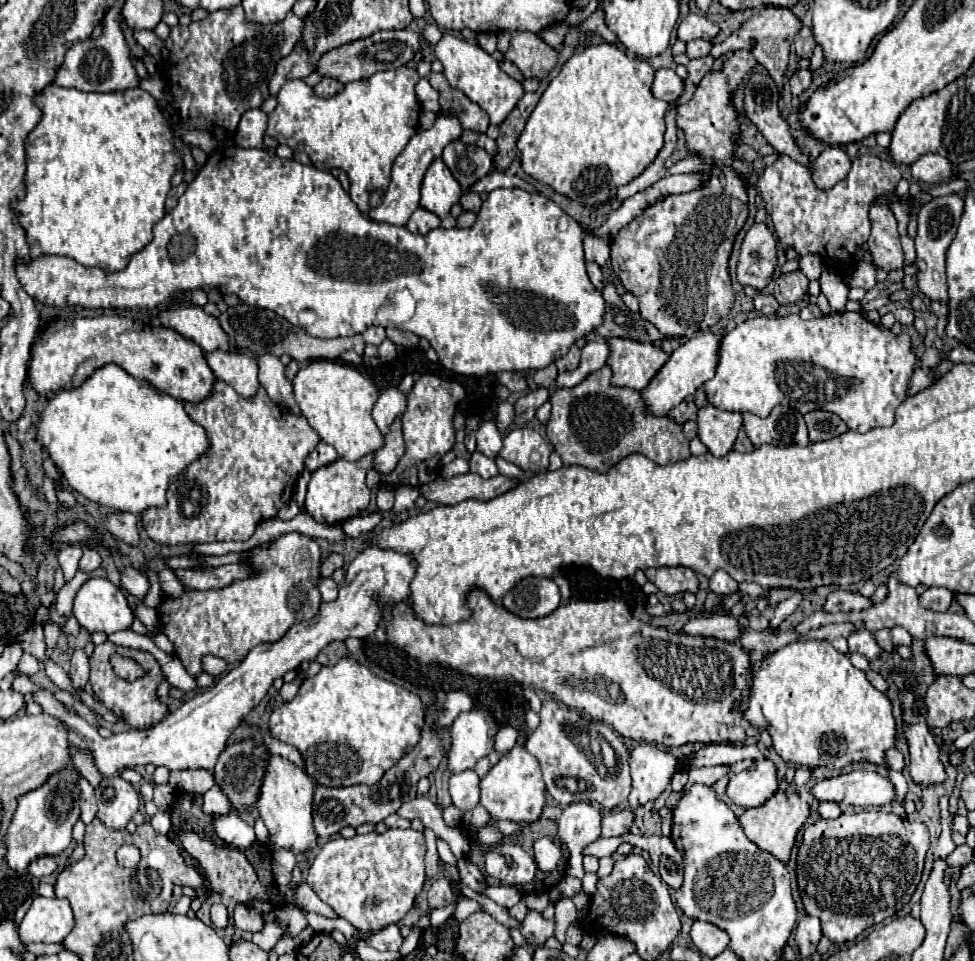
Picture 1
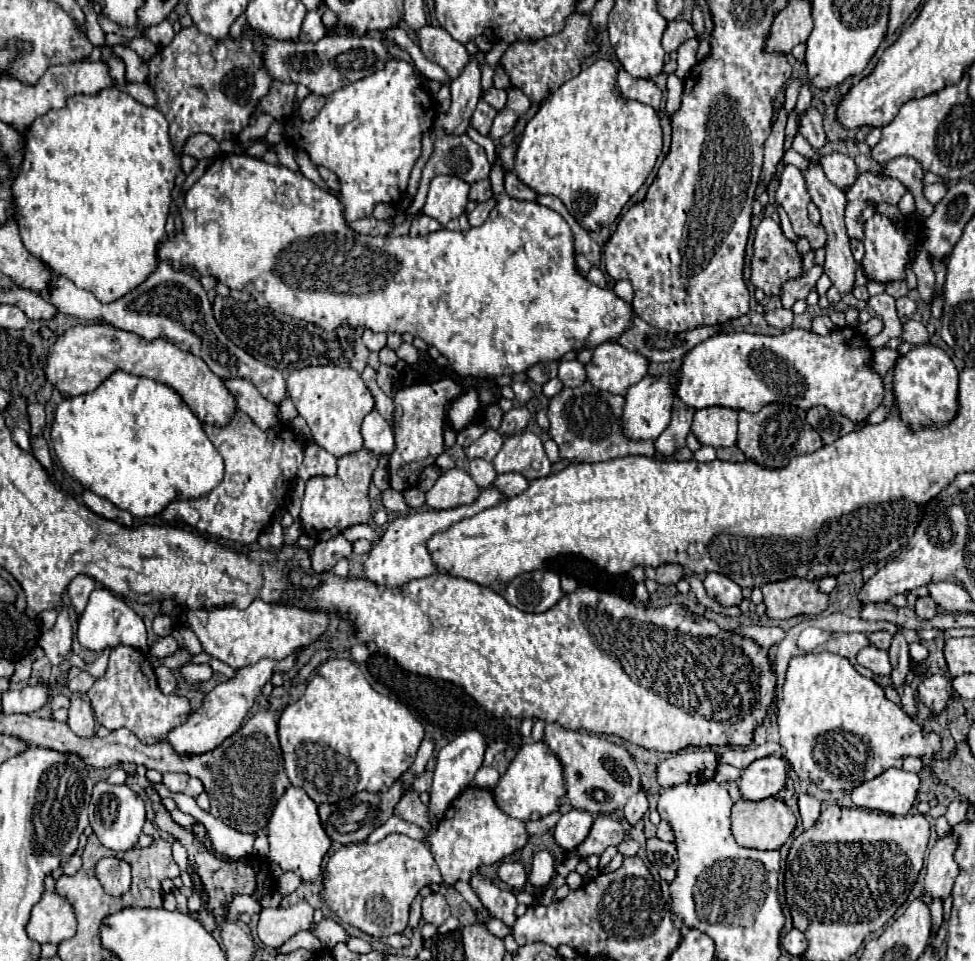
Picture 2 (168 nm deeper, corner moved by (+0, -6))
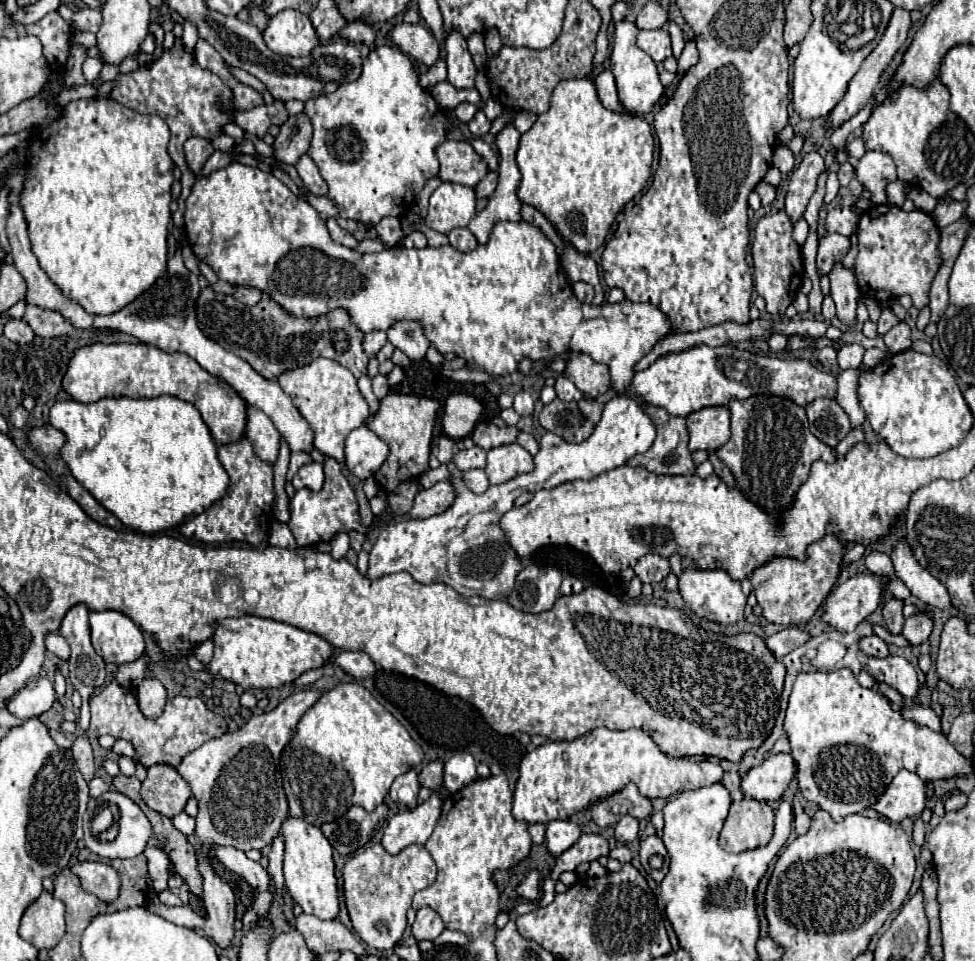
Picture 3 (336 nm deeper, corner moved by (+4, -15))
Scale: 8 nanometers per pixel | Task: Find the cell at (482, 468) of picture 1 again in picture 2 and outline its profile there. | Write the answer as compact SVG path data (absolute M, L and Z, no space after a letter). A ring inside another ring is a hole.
M481 458L471 460L471 470L469 470L469 474L471 474L471 478L473 478L481 488L491 486L493 480L495 480L495 476L497 476L493 464L487 462L487 460L481 460Z

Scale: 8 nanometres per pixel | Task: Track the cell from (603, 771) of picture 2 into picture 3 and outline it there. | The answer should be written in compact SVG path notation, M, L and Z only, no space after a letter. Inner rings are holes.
M629 783L623 791L611 795L609 799L605 799L589 809L591 819L599 827L615 825L623 815L631 815L641 821L641 819L647 819L651 815L651 811L653 811L651 801L647 797L643 797L633 783Z

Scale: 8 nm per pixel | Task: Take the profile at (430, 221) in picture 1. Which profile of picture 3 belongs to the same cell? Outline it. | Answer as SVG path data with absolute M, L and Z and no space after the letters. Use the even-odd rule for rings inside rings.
M413 231L404 238L403 245L407 248L417 247L417 249L423 249L423 247L427 247L427 239L421 231Z

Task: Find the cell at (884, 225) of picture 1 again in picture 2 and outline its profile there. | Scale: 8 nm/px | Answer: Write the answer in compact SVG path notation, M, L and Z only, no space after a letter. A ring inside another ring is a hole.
M875 212L875 216L865 222L865 238L863 238L865 258L863 258L861 266L867 274L867 278L877 280L877 282L905 280L905 262L911 258L911 250L919 242L921 232L923 232L923 228L919 224L911 224L911 222L909 222L909 230L905 228L905 232L901 232L893 226L893 222L889 218Z

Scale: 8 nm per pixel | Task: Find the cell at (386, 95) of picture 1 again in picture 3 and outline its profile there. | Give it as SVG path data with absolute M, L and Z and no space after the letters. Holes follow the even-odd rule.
M389 45L375 47L363 59L363 75L359 75L359 79L343 83L343 87L329 95L309 99L305 103L305 115L313 125L313 139L307 155L317 163L329 185L327 197L333 201L343 219L361 221L365 225L377 225L379 219L387 215L407 215L417 193L439 173L435 149L449 139L465 139L459 125L447 121L445 111L439 107L435 97L421 87L419 73L409 57Z

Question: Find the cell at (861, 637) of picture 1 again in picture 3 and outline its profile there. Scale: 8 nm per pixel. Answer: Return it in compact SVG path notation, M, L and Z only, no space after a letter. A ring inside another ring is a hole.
M889 655L883 659L869 657L865 671L873 679L885 681L893 689L897 689L905 699L917 697L917 691L919 691L917 671L905 657L899 657L899 655Z

